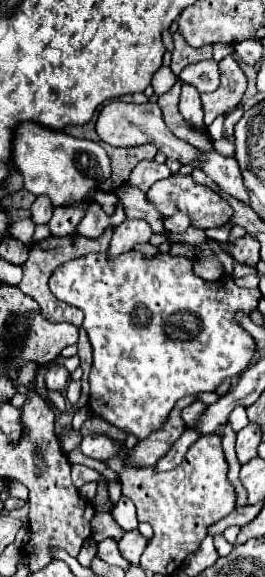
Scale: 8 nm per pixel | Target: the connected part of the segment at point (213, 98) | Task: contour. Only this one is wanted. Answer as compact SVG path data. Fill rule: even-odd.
M232 57L220 61L220 87L212 93L202 93L204 121L210 125L218 115L226 115L236 109L246 91L246 77Z

